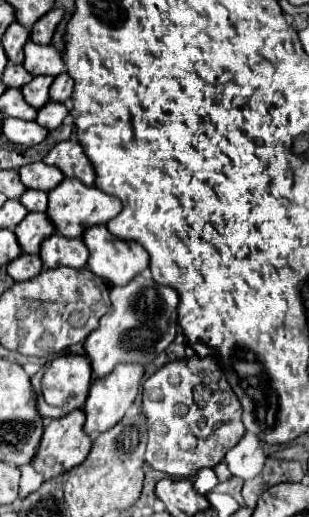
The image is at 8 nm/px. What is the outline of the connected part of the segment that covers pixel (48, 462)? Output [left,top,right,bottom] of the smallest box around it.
[33,409,93,479]

